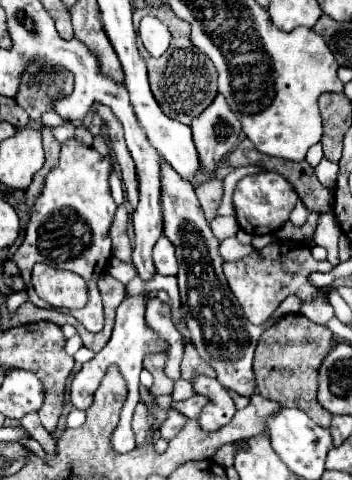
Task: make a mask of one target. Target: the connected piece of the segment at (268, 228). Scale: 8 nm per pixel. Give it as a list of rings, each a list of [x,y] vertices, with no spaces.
[[[259,172],[241,178],[233,192],[233,206],[235,206],[239,228],[253,236],[265,236],[277,232],[289,220],[289,214],[295,208],[297,198],[299,196],[293,190],[293,186],[277,172]]]

